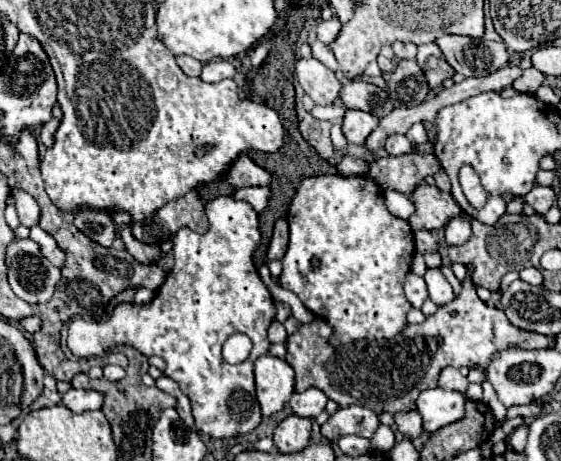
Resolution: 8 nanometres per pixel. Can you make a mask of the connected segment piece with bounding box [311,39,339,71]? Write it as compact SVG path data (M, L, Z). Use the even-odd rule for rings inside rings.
M315 39L315 41L311 43L311 49L313 49L313 57L319 59L323 65L327 65L331 71L337 71L337 69L339 69L337 59L333 57L333 51L331 51L329 45L325 45L325 43L321 43L319 39Z

